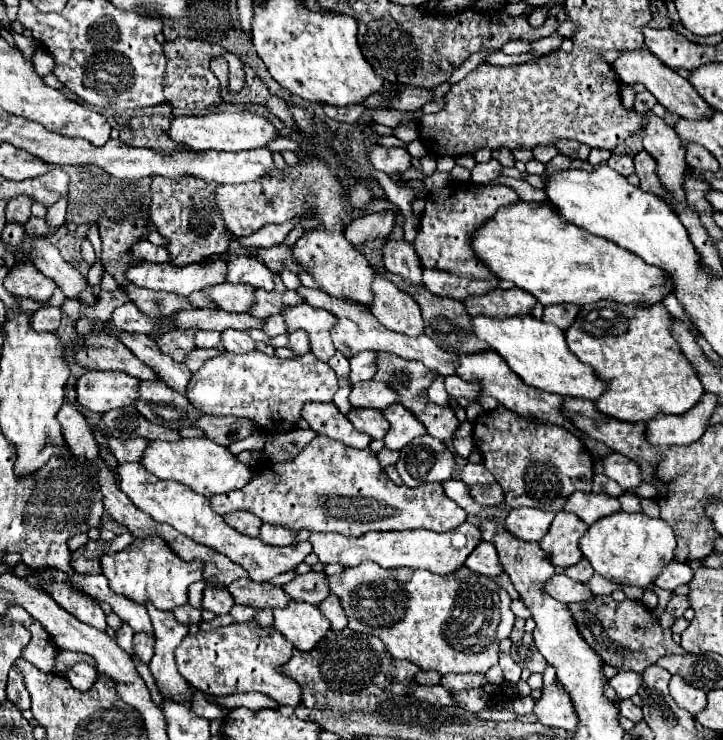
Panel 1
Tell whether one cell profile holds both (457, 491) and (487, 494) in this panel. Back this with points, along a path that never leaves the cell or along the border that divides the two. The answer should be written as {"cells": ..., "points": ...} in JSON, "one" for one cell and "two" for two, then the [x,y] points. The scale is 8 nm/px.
{"cells":"two","points":[[469,488],[470,495],[474,498],[474,501],[476,501],[476,503],[479,503],[480,505],[497,506],[499,504],[505,503]]}

